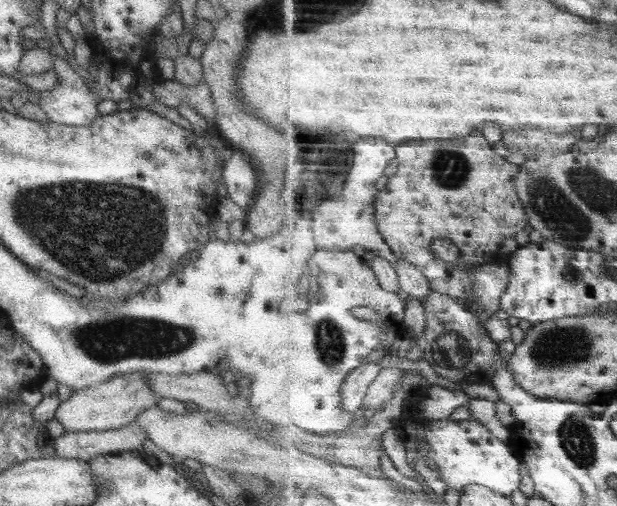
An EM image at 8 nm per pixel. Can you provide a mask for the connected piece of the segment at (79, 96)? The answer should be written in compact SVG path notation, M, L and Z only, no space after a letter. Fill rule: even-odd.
M53 55L54 58L54 71L58 75L59 84L51 90L41 90L41 96L38 106L42 111L46 112L49 117L49 121L69 126L86 127L99 116L98 103L101 99L90 89L89 85L83 80L76 71L67 63L66 60L58 58Z

